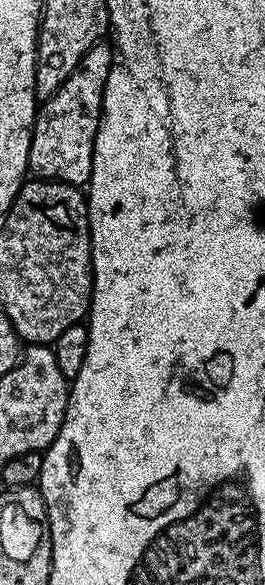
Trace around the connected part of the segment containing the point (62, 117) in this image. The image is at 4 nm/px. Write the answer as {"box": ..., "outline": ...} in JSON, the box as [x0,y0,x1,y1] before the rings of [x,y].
{"box":[29,43,114,186],"outline":[[[109,43],[93,44],[80,58],[76,70],[68,74],[68,78],[52,94],[50,100],[41,101],[37,109],[34,126],[30,133],[30,163],[29,171],[42,180],[57,180],[63,184],[86,186],[90,182],[90,171],[94,161],[94,139],[98,133],[98,123],[102,117],[102,95],[108,82],[110,67],[114,65],[114,49]]]}

